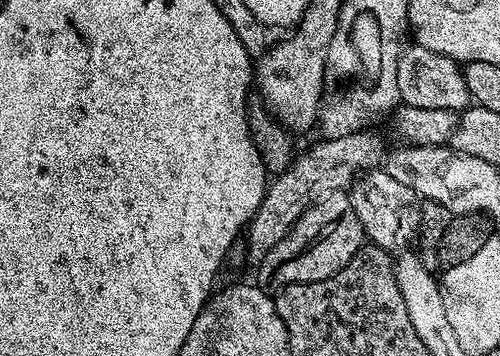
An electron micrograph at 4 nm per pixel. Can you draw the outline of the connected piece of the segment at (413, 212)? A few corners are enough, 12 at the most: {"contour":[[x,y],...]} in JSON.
{"contour":[[382,169],[363,172],[348,196],[375,246],[417,238],[418,196]]}

